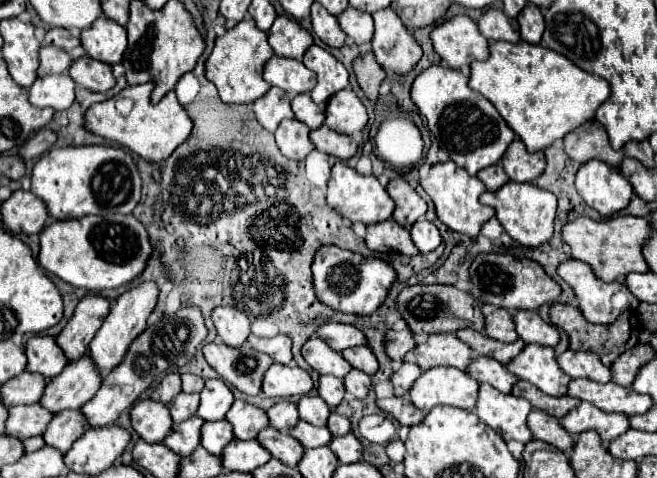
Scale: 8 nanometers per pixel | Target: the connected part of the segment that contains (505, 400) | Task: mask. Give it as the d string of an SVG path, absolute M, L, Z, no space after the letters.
M489 384L479 386L477 416L487 426L497 430L505 440L519 440L523 444L533 440L527 426L529 412L531 404L525 398L503 394Z

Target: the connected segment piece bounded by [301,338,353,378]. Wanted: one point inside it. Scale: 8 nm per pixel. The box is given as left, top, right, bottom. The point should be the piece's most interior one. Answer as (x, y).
(322, 358)

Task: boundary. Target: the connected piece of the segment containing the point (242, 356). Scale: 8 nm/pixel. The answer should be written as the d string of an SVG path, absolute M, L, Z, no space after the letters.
M223 342L205 344L203 354L211 368L215 368L227 384L245 394L261 394L263 374L273 364L273 358L263 352L257 352L249 346L231 348Z

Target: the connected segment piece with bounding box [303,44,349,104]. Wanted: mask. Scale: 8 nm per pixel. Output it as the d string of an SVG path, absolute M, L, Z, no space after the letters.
M317 44L309 46L309 50L303 56L303 64L317 74L317 84L311 90L311 98L317 104L327 102L335 92L349 86L347 68Z

